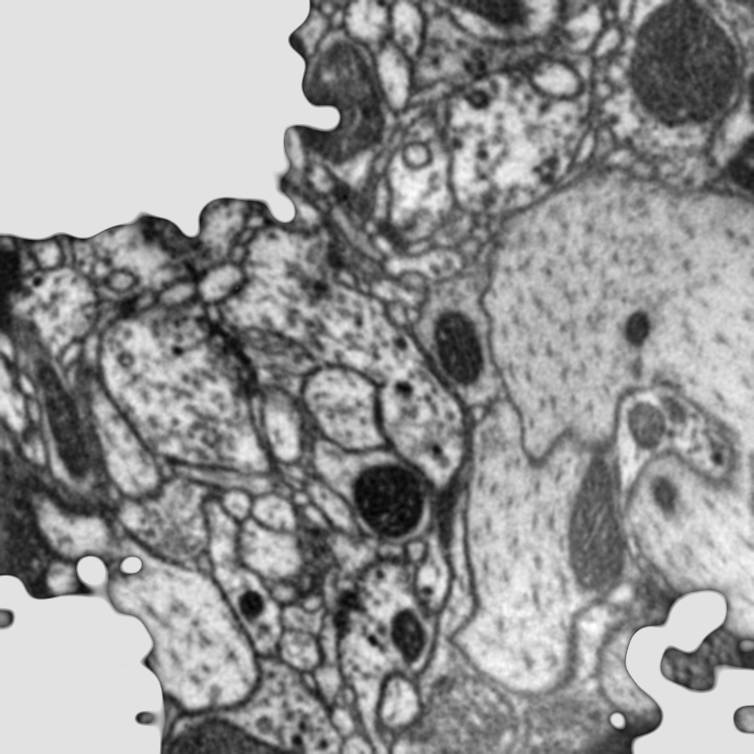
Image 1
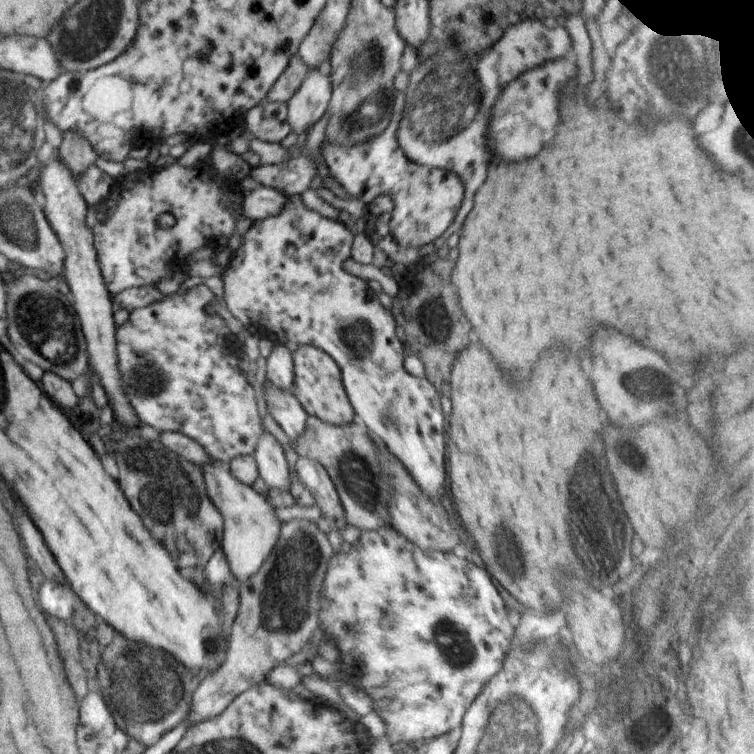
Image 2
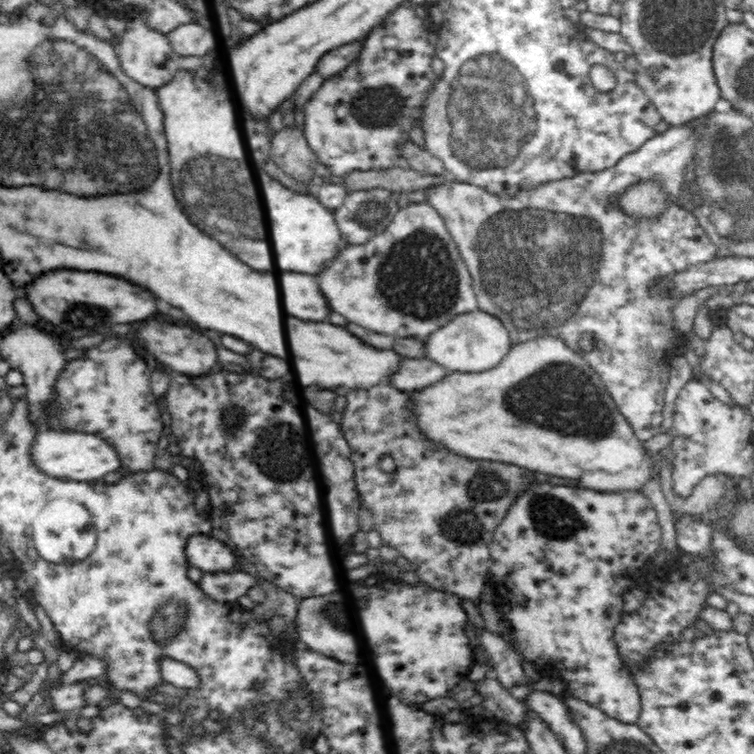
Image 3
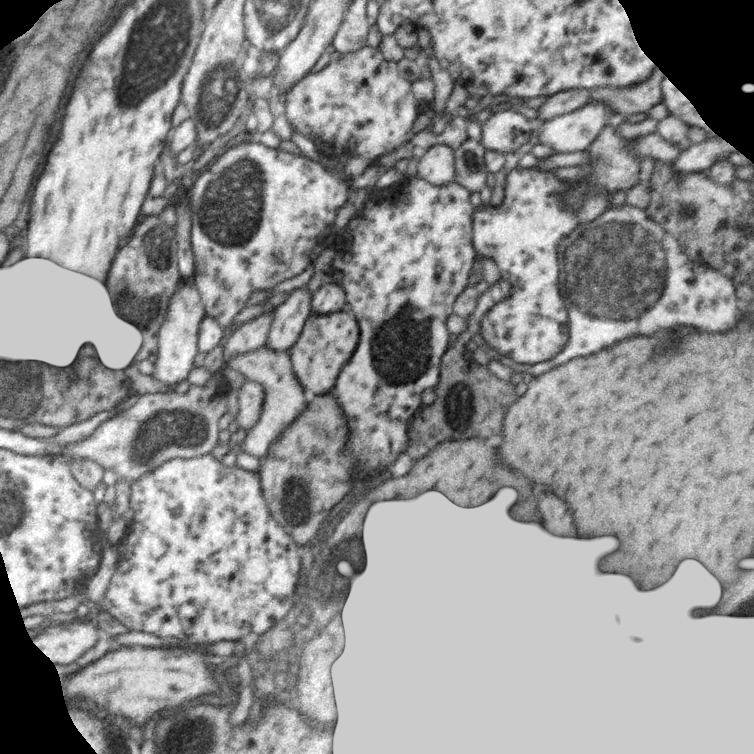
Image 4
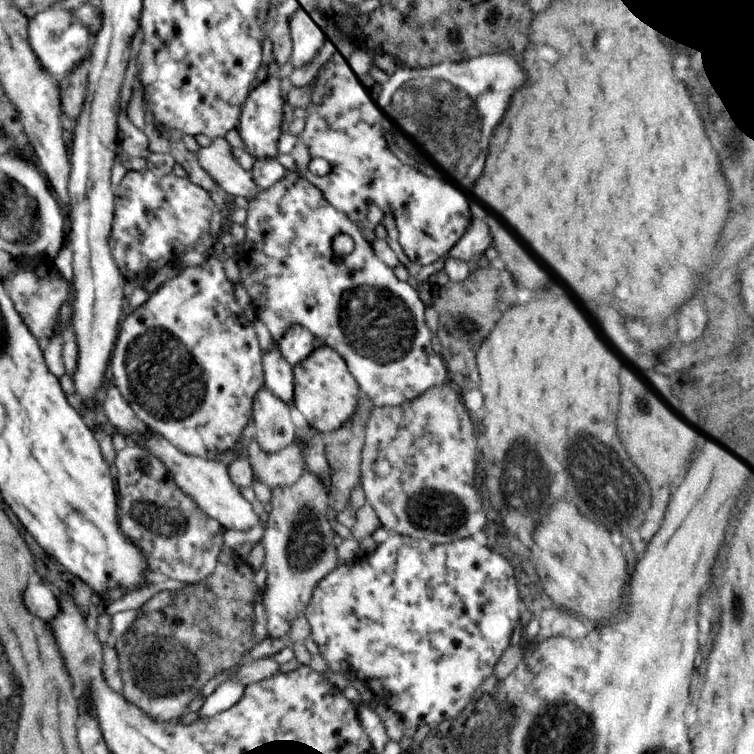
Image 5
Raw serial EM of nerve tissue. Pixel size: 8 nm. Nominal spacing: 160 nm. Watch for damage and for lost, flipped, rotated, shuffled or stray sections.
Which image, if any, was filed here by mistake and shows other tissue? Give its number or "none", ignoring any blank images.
3

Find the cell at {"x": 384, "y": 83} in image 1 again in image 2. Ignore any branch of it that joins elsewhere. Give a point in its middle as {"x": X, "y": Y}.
{"x": 412, "y": 12}

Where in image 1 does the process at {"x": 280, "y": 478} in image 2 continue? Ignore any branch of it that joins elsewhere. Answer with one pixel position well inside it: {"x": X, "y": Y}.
{"x": 276, "y": 512}

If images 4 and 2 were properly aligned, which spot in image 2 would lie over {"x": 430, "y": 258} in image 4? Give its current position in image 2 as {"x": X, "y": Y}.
{"x": 308, "y": 256}

